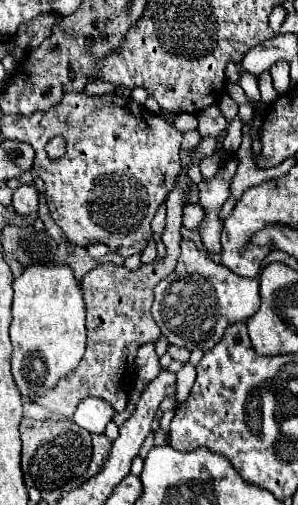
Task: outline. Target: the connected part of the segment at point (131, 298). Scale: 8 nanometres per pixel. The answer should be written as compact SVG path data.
M181 174L175 188L167 196L167 226L161 240L167 246L167 256L161 262L143 264L137 270L129 270L125 266L115 266L111 262L99 264L97 268L89 270L81 280L83 300L87 306L87 352L81 358L79 366L59 380L59 384L31 400L33 404L51 410L53 414L61 414L71 418L79 400L87 396L99 396L107 400L115 412L123 412L127 406L127 390L131 384L131 376L135 372L133 360L137 356L139 346L145 342L157 342L161 336L159 326L151 316L151 302L153 302L153 288L167 278L179 258L179 242L181 242L181 222L183 222L183 208L189 204L187 196L191 192L191 178Z

